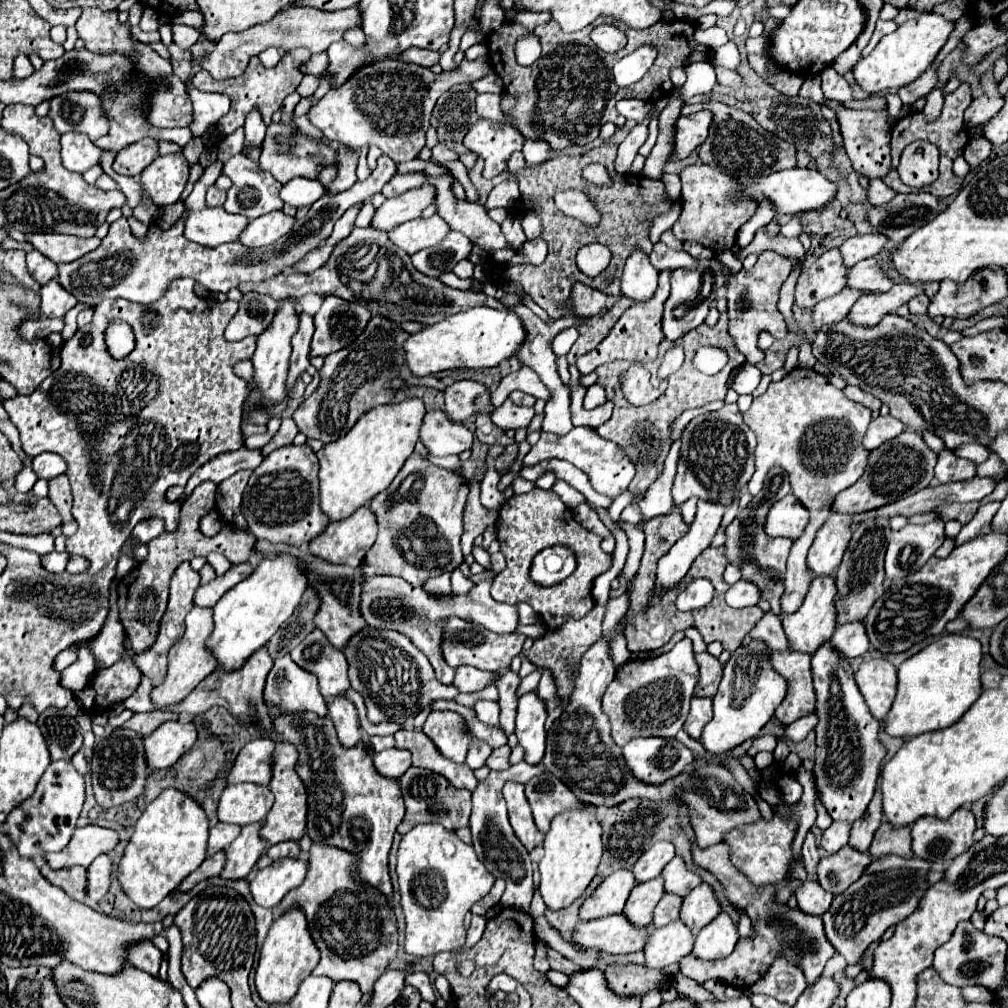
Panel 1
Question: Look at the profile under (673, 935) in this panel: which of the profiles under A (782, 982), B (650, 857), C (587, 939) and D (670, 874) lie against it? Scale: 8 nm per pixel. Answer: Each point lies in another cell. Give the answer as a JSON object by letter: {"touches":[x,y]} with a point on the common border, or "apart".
{"A":"apart","B":"apart","C":{"touches":[648,938]},"D":"apart"}

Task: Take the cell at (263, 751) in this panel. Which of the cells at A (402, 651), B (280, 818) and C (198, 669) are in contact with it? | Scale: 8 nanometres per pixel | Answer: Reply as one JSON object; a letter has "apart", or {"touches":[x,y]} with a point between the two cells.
{"A":"apart","B":{"touches":[272,762]},"C":"apart"}

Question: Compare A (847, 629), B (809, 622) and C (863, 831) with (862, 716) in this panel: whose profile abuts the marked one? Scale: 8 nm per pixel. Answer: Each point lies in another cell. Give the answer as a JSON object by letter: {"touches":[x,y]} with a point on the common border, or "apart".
{"A":{"touches":[837,650]},"B":{"touches":[819,646]},"C":{"touches":[869,802]}}

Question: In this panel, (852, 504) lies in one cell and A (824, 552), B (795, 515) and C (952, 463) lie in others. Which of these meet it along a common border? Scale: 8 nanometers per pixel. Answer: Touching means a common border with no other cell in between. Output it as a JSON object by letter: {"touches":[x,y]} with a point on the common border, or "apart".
{"A":{"touches":[844,512]},"B":"apart","C":{"touches":[934,467]}}

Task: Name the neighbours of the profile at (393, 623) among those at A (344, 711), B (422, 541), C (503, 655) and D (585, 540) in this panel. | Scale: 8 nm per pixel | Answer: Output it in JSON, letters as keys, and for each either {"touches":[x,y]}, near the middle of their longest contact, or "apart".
{"A":"apart","B":{"touches":[394,575]},"C":{"touches":[472,622]},"D":{"touches":[496,599]}}

